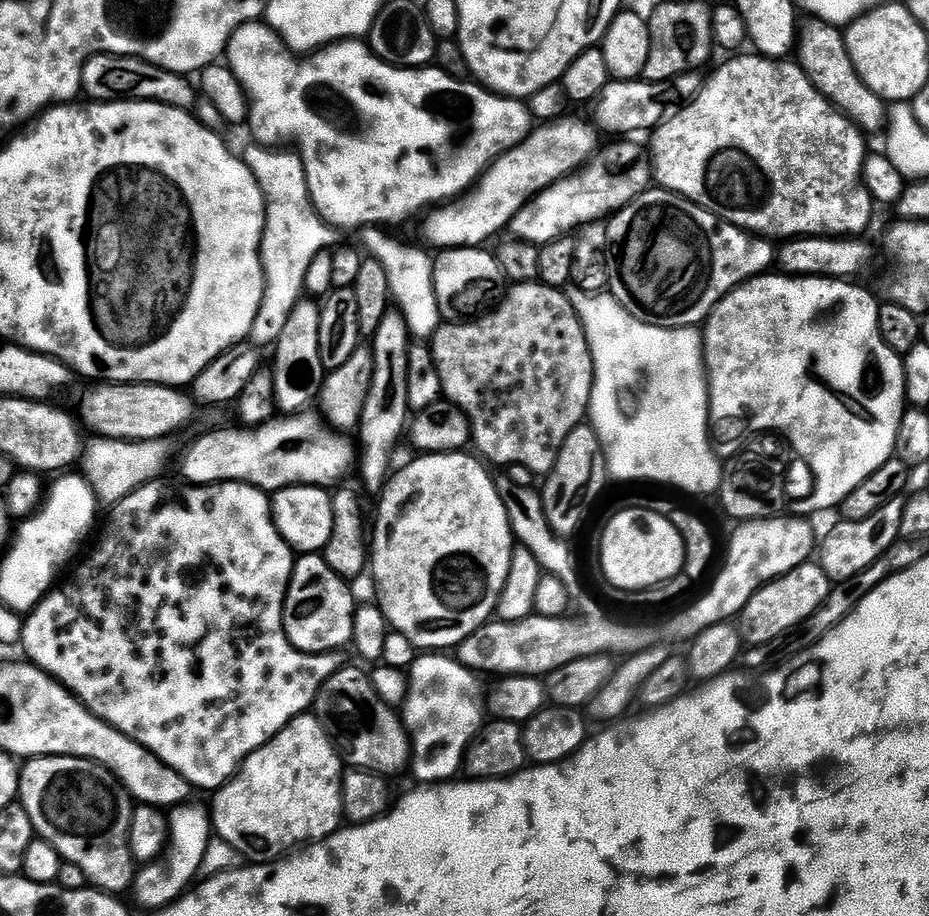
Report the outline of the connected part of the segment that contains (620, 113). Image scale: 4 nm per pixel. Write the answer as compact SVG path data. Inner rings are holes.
M699 71L683 72L672 80L663 80L657 84L643 78L638 80L612 80L602 90L595 105L600 115L599 127L608 132L644 132L655 129L657 124L664 123L670 110L692 100L702 87L702 76Z

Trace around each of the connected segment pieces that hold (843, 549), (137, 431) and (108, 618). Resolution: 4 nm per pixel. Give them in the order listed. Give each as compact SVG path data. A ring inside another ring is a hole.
M897 498L886 502L878 514L870 518L862 518L862 522L850 522L841 519L828 532L818 548L818 563L824 573L834 582L854 578L854 574L865 572L888 547L900 539L900 527L906 507L903 499ZM824 544L824 545L823 545ZM820 556L820 557L819 557Z
M104 382L97 392L89 394L84 402L84 418L96 428L102 428L107 437L113 440L164 440L184 428L192 420L197 405L187 391L167 384L114 384Z
M149 482L143 484L141 488L135 488L126 498L122 498L119 504L111 505L108 516L108 525L104 528L104 533L100 536L100 541L96 544L96 549L88 556L88 561L81 566L76 572L76 580L69 582L65 588L57 587L48 593L37 608L33 608L27 613L24 620L24 639L22 641L22 649L29 661L36 667L48 673L48 675L60 681L89 712L92 712L98 719L104 720L112 728L116 728L123 736L128 736L132 740L137 740L142 747L150 750L162 762L166 762L166 766L170 766L178 774L182 774L182 778L186 778L193 789L212 788L211 790L219 790L240 771L240 766L244 759L250 754L254 754L254 750L258 750L266 742L270 742L270 738L274 738L274 734L278 734L288 725L294 718L305 715L315 705L316 695L319 694L321 686L330 679L333 674L342 666L340 660L341 653L333 650L322 653L302 653L288 641L288 635L284 629L284 600L288 596L288 583L292 578L292 565L294 563L294 550L282 538L282 534L276 529L275 522L272 521L272 502L269 493L263 492L260 488L255 488L249 484L201 484L199 486L183 486L184 488L167 488L161 482Z

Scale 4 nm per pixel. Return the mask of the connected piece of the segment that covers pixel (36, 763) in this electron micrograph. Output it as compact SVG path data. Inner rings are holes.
M77 756L31 757L20 770L18 800L30 814L33 833L50 842L61 861L80 867L89 885L109 894L131 889L134 861L128 835L134 801L108 769Z

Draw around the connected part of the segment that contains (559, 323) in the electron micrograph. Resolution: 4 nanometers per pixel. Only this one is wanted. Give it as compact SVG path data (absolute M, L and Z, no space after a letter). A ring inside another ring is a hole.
M543 282L530 284L513 283L504 299L495 308L489 310L486 315L481 316L480 319L469 320L462 324L441 323L440 329L438 329L435 336L431 337L430 347L434 362L438 366L438 378L442 382L443 399L447 403L455 404L456 407L462 410L462 414L468 420L470 440L474 448L476 444L477 450L475 449L475 451L489 465L501 464L501 466L507 466L509 464L517 464L518 466L526 466L526 470L530 470L533 477L547 477L548 473L554 470L554 462L558 462L558 454L562 450L566 438L570 438L572 431L580 424L585 423L586 417L589 415L592 403L592 387L596 377L592 351L586 342L584 327L579 318L577 318L574 306L569 302L567 295L561 289L552 288Z

